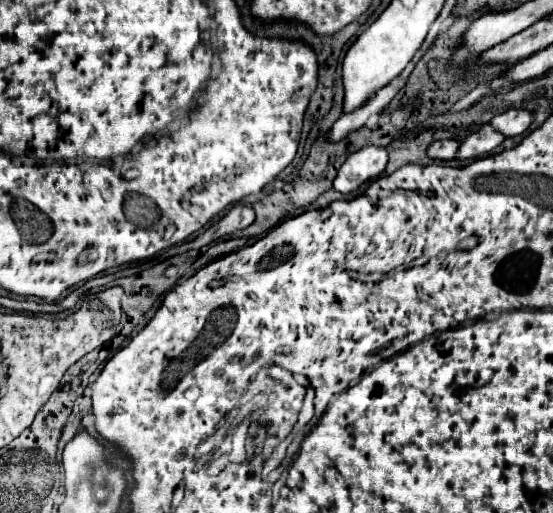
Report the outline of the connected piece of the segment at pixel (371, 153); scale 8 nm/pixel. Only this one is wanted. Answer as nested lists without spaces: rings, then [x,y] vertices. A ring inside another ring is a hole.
[[[366,146],[346,158],[342,168],[338,170],[338,176],[334,180],[334,190],[340,194],[348,194],[356,188],[360,188],[364,182],[378,178],[388,162],[386,148],[378,146]]]

